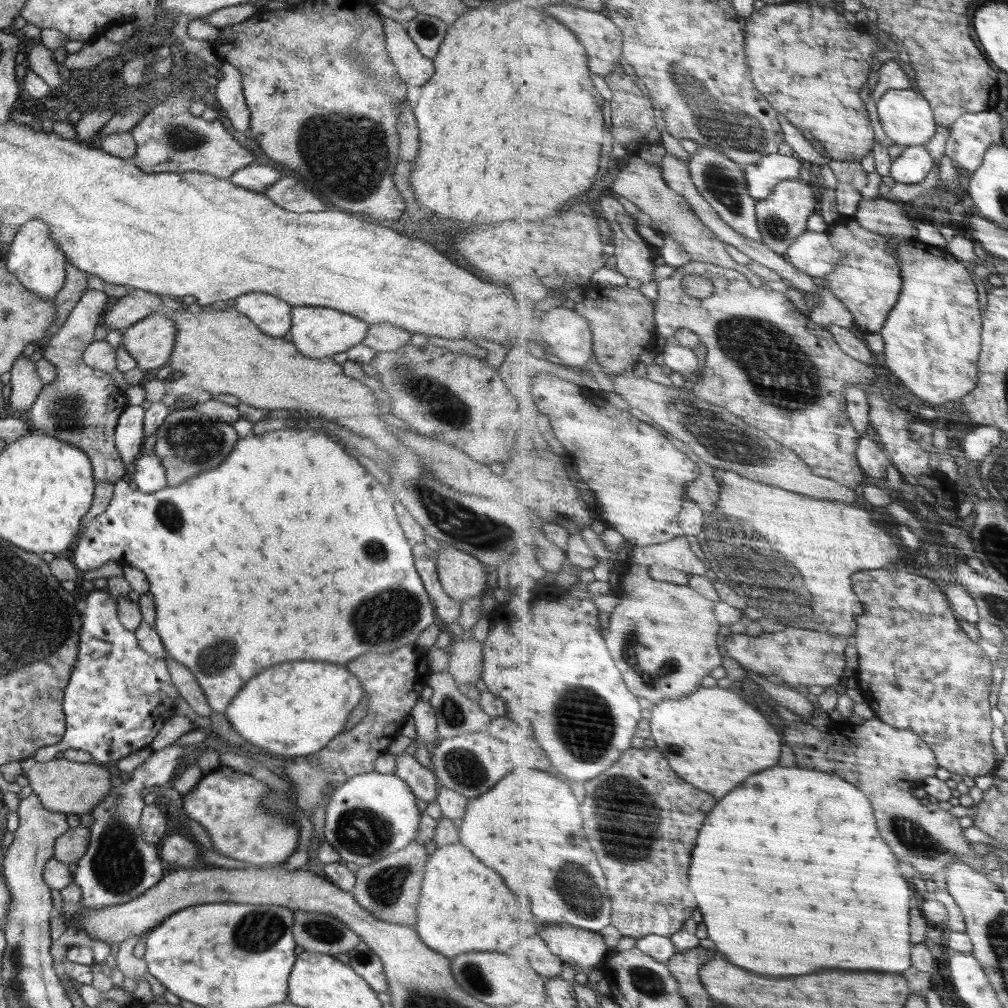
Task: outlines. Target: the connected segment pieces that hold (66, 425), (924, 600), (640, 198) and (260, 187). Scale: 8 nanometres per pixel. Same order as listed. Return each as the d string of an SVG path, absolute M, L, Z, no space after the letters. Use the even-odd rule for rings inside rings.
M86 288L75 308L70 311L66 323L51 335L51 340L47 342L45 347L43 358L51 361L56 366L58 376L56 376L54 382L44 385L44 389L30 408L31 419L29 421L32 431L40 432L80 447L90 458L96 483L115 483L118 479L127 477L129 472L128 468L126 468L126 463L120 459L120 455L115 447L115 430L118 417L124 411L124 407L128 405L126 394L116 388L114 380L107 372L92 368L84 364L83 361L84 351L94 340L93 336L96 327L100 324L100 318L102 319L103 317L102 312L104 312L103 308L106 306L106 302L108 302L108 296L104 292Z
M886 569L864 570L860 574L856 574L854 578L854 586L856 586L856 594L860 594L862 602L868 606L866 614L860 618L860 630L856 634L856 646L860 650L860 658L862 658L862 674L858 676L860 680L860 690L866 698L866 702L873 709L875 716L884 720L896 728L906 728L906 730L914 730L920 734L921 738L935 751L937 754L940 767L947 769L952 773L961 776L969 776L978 778L981 776L991 775L999 766L998 755L994 742L992 742L992 734L994 734L995 722L992 720L992 704L990 704L990 694L992 694L992 686L994 680L992 672L994 672L994 664L988 658L988 654L982 650L982 646L978 646L960 626L958 618L952 612L953 607L950 607L950 598L947 593L942 592L940 586L934 582L933 578L920 576L918 574L906 574L906 572L890 572Z
M638 153L631 155L629 164L618 174L613 184L618 195L621 195L636 204L642 212L652 218L652 227L660 231L662 236L672 237L678 245L684 247L694 261L708 262L742 272L755 288L765 286L766 280L756 275L748 265L737 262L728 252L726 242L704 222L700 214L692 208L690 200L674 190L666 178L660 164L650 163L639 157Z
M252 162L250 165L232 173L229 181L246 190L266 194L266 189L280 179L280 169Z

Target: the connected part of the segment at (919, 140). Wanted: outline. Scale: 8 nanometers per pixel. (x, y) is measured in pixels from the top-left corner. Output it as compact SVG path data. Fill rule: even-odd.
M916 88L889 90L877 103L877 108L884 132L896 144L925 145L938 132L939 123L936 120L935 110L931 102Z

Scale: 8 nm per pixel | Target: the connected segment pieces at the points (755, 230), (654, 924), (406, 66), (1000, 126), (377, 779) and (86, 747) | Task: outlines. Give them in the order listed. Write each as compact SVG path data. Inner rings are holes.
M708 146L700 147L698 154L691 156L689 166L694 183L704 198L710 202L710 205L720 213L720 216L740 234L765 244L764 235L762 235L762 229L759 225L757 200L750 194L750 184L748 184L744 166L736 164L734 160L730 160L730 156L722 154L720 150L714 150Z
M632 748L612 769L588 782L588 796L582 806L586 830L594 850L600 854L600 864L608 870L609 894L614 902L613 925L625 936L637 940L650 934L671 937L694 916L698 900L690 890L688 872L700 830L716 806L718 798L680 778L658 748Z
M380 15L384 25L386 49L396 67L396 73L407 85L422 86L435 71L432 59L425 58L414 41L408 36L405 25Z
M982 110L982 112L968 112L960 117L953 127L953 134L948 141L946 154L950 155L960 170L973 175L985 162L986 154L992 146L1003 144L1002 134L1005 127L1001 115L995 110Z
M366 772L334 788L326 808L324 838L338 852L342 862L354 862L358 867L380 860L412 843L416 838L421 813L417 809L416 798L410 787L392 774Z
M106 590L92 591L87 597L81 622L78 658L64 689L65 734L56 745L41 747L34 756L37 762L54 760L58 752L68 749L88 752L96 764L121 760L149 747L166 720L178 714L176 699L179 695L172 684L165 658L154 658L140 648L135 634L126 630L118 618L116 599Z

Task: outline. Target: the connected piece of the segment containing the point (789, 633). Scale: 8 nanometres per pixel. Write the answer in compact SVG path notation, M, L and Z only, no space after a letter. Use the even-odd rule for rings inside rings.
M790 627L786 629L786 632L766 633L762 636L749 636L748 634L728 635L725 641L725 654L734 658L740 664L746 668L752 668L756 672L762 672L762 674L774 674L786 682L795 686L814 686L814 684L820 684L820 686L835 687L845 680L844 670L846 670L846 650L848 650L848 640L844 638L836 638L836 636L830 636L824 632L820 632L812 629L803 629L802 627Z

